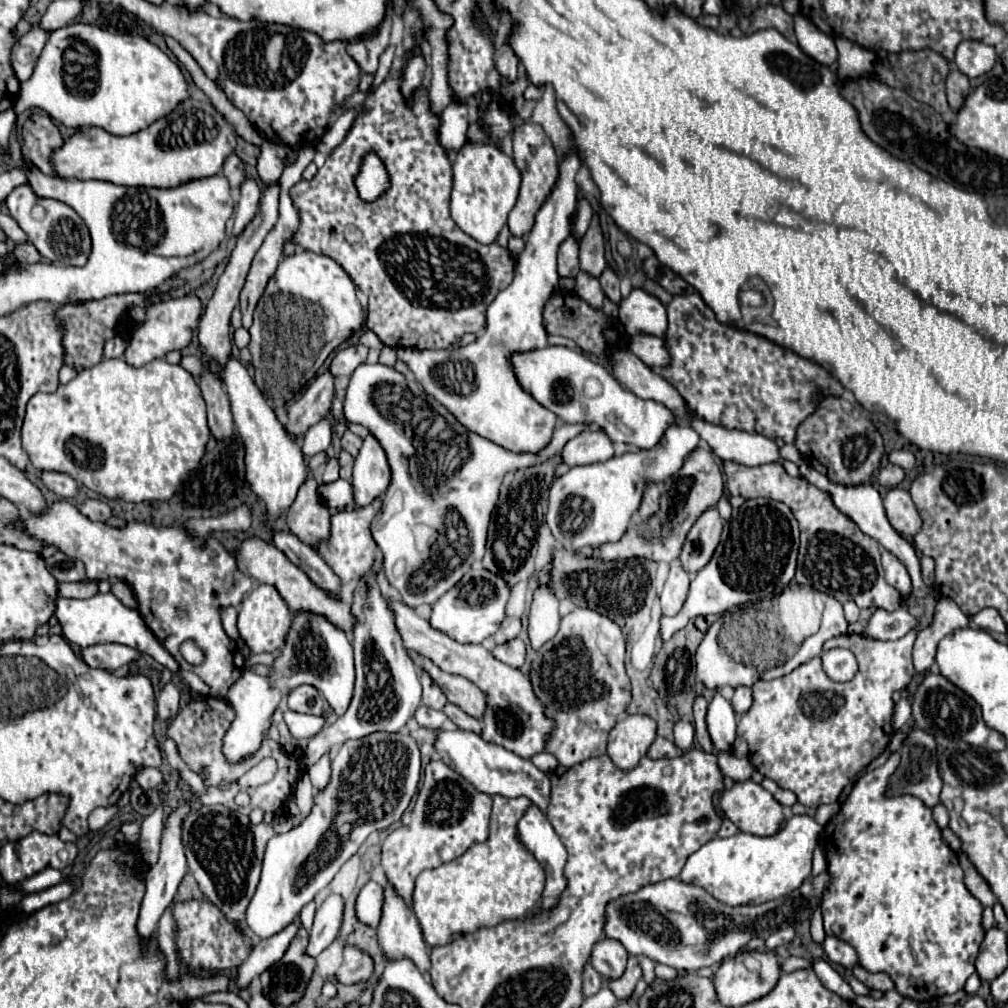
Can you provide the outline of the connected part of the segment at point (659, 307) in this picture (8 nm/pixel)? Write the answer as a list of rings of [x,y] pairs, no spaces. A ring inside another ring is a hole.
[[[633,289],[626,299],[618,303],[618,317],[630,335],[644,333],[664,337],[668,327],[666,307],[658,297],[644,289]],[[654,311],[662,311],[662,319],[658,319]]]

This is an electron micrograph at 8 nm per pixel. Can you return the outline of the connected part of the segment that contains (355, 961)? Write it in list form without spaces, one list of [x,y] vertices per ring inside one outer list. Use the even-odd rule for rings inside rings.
[[[346,947],[344,949],[344,963],[340,965],[340,969],[336,971],[336,977],[350,985],[350,983],[356,983],[356,981],[366,981],[370,975],[372,975],[372,959],[358,951],[356,947]]]

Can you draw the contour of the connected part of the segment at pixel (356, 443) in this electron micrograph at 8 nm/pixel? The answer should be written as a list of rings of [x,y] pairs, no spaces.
[[[346,431],[346,433],[342,435],[342,439],[340,439],[340,445],[342,445],[344,451],[348,451],[352,457],[356,457],[358,451],[360,451],[360,447],[362,447],[362,439],[360,439],[358,435]]]

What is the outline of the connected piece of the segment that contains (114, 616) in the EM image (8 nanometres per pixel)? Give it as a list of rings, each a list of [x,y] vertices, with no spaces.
[[[98,593],[90,599],[62,599],[60,597],[56,601],[56,617],[62,625],[64,639],[72,645],[90,647],[96,643],[122,643],[122,645],[128,645],[142,653],[152,655],[158,663],[168,667],[172,673],[176,673],[176,669],[178,669],[176,659],[162,647],[162,643],[158,643],[158,639],[154,639],[154,635],[142,621],[140,613],[124,607],[112,593],[108,593],[108,595]]]

